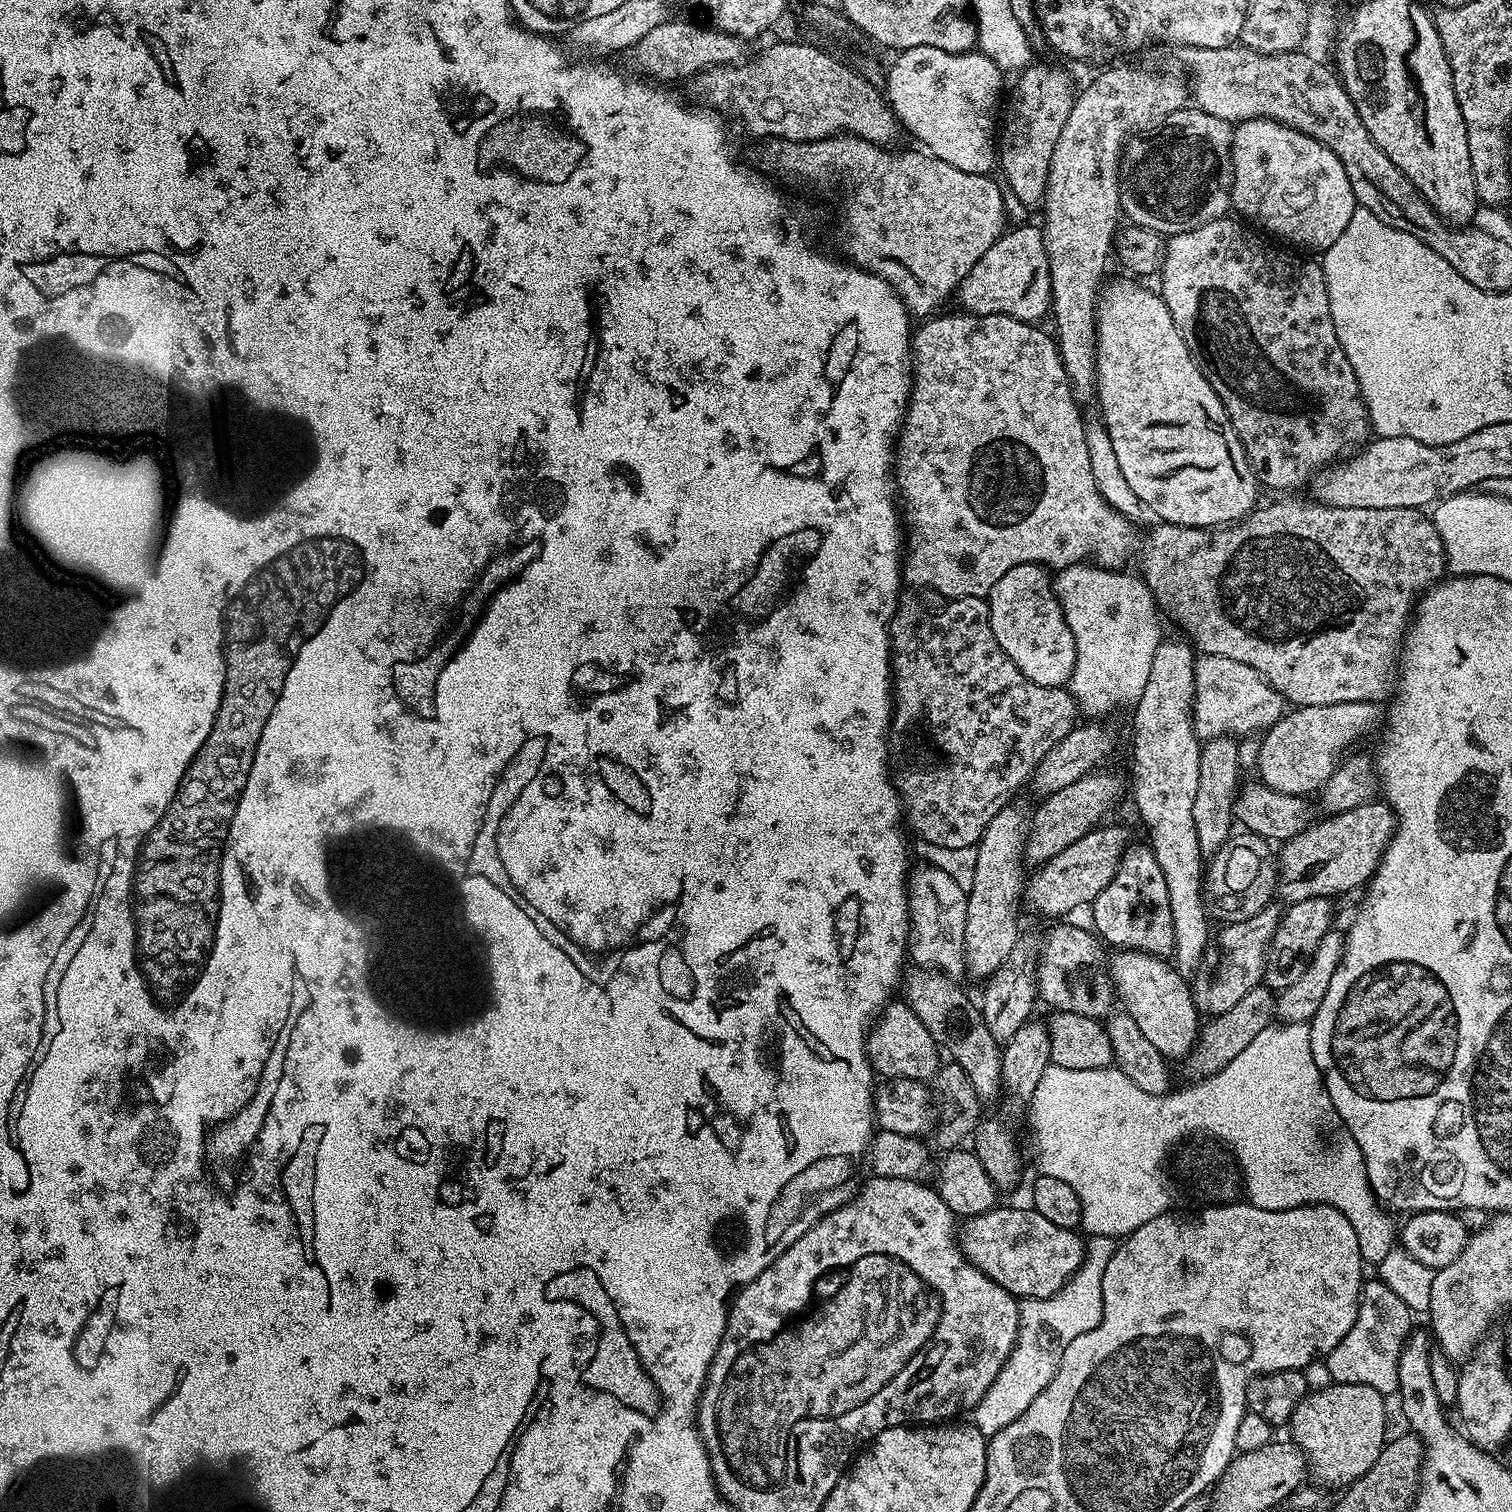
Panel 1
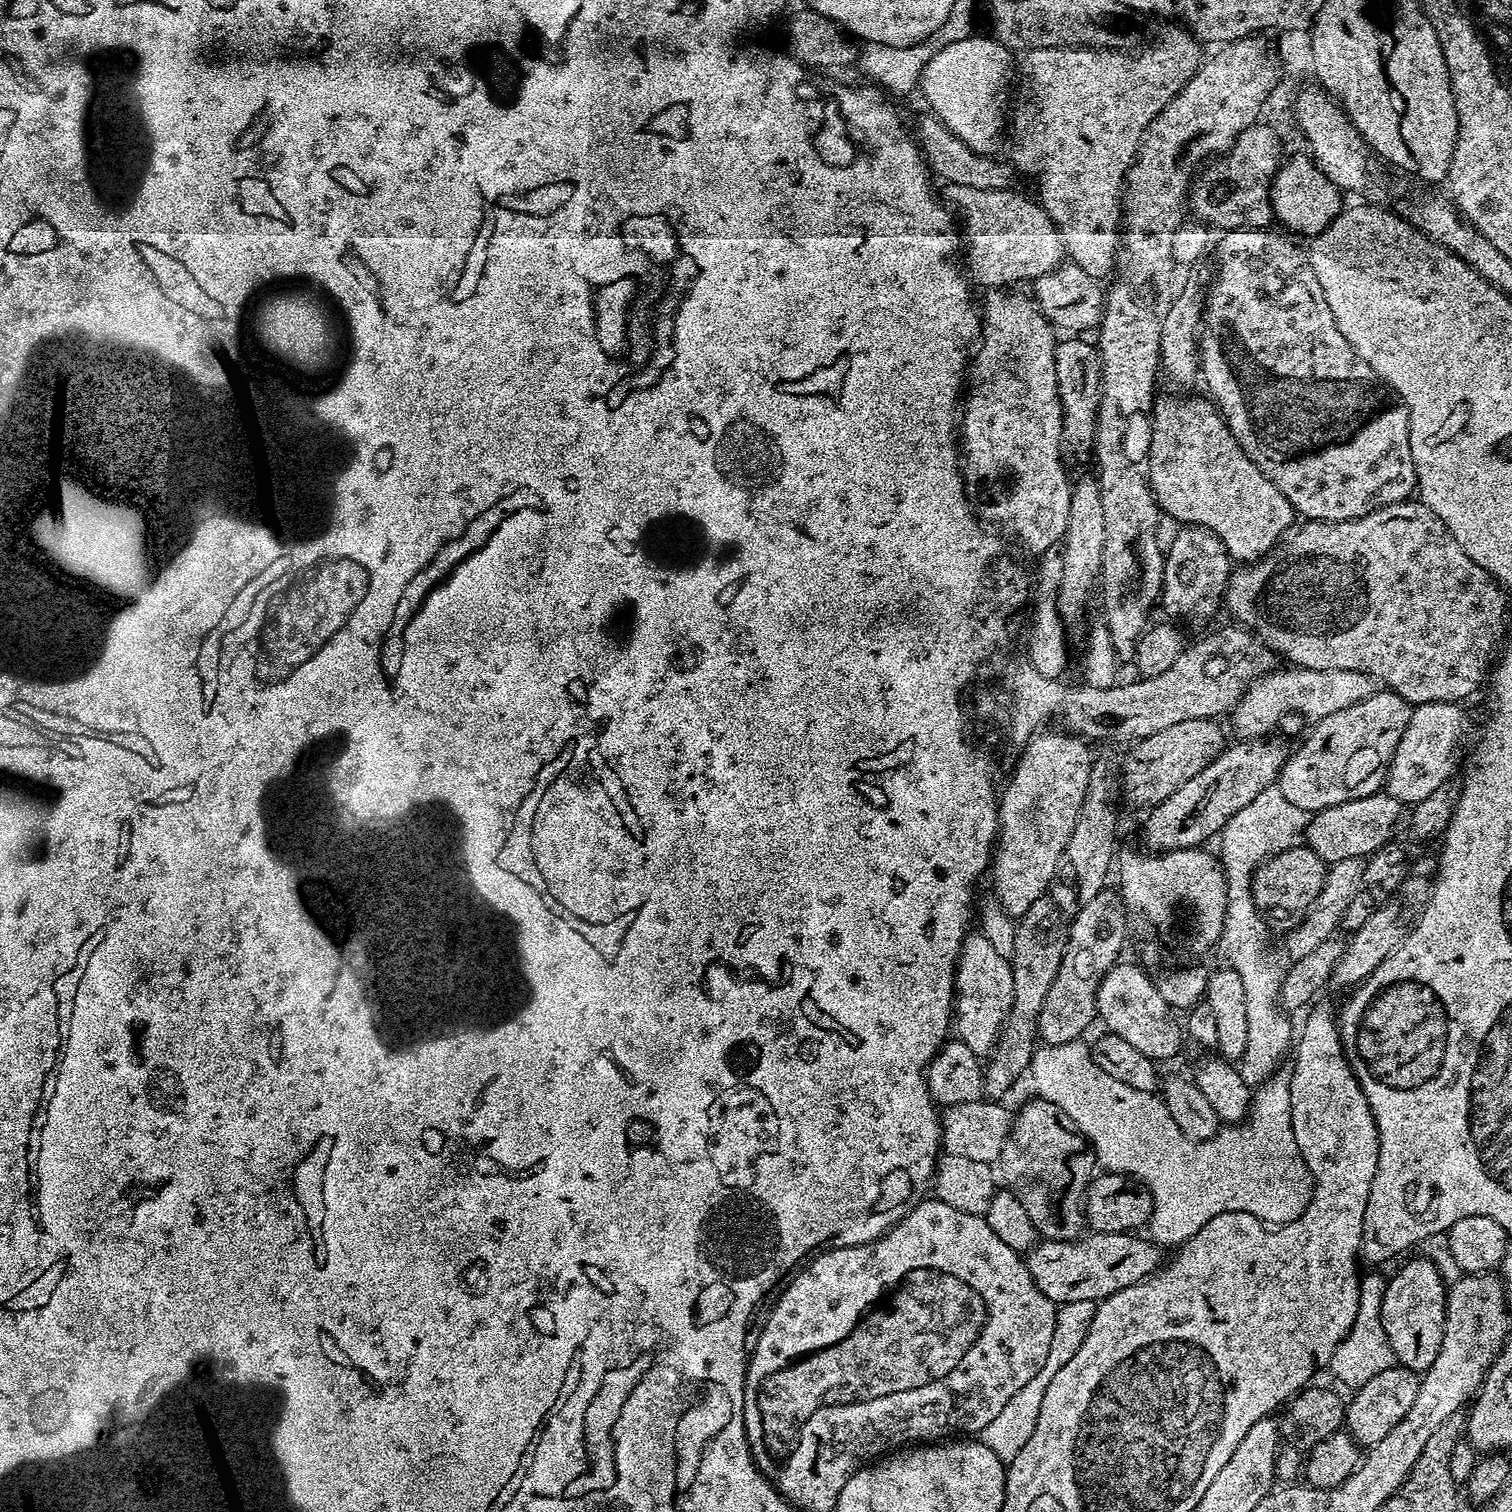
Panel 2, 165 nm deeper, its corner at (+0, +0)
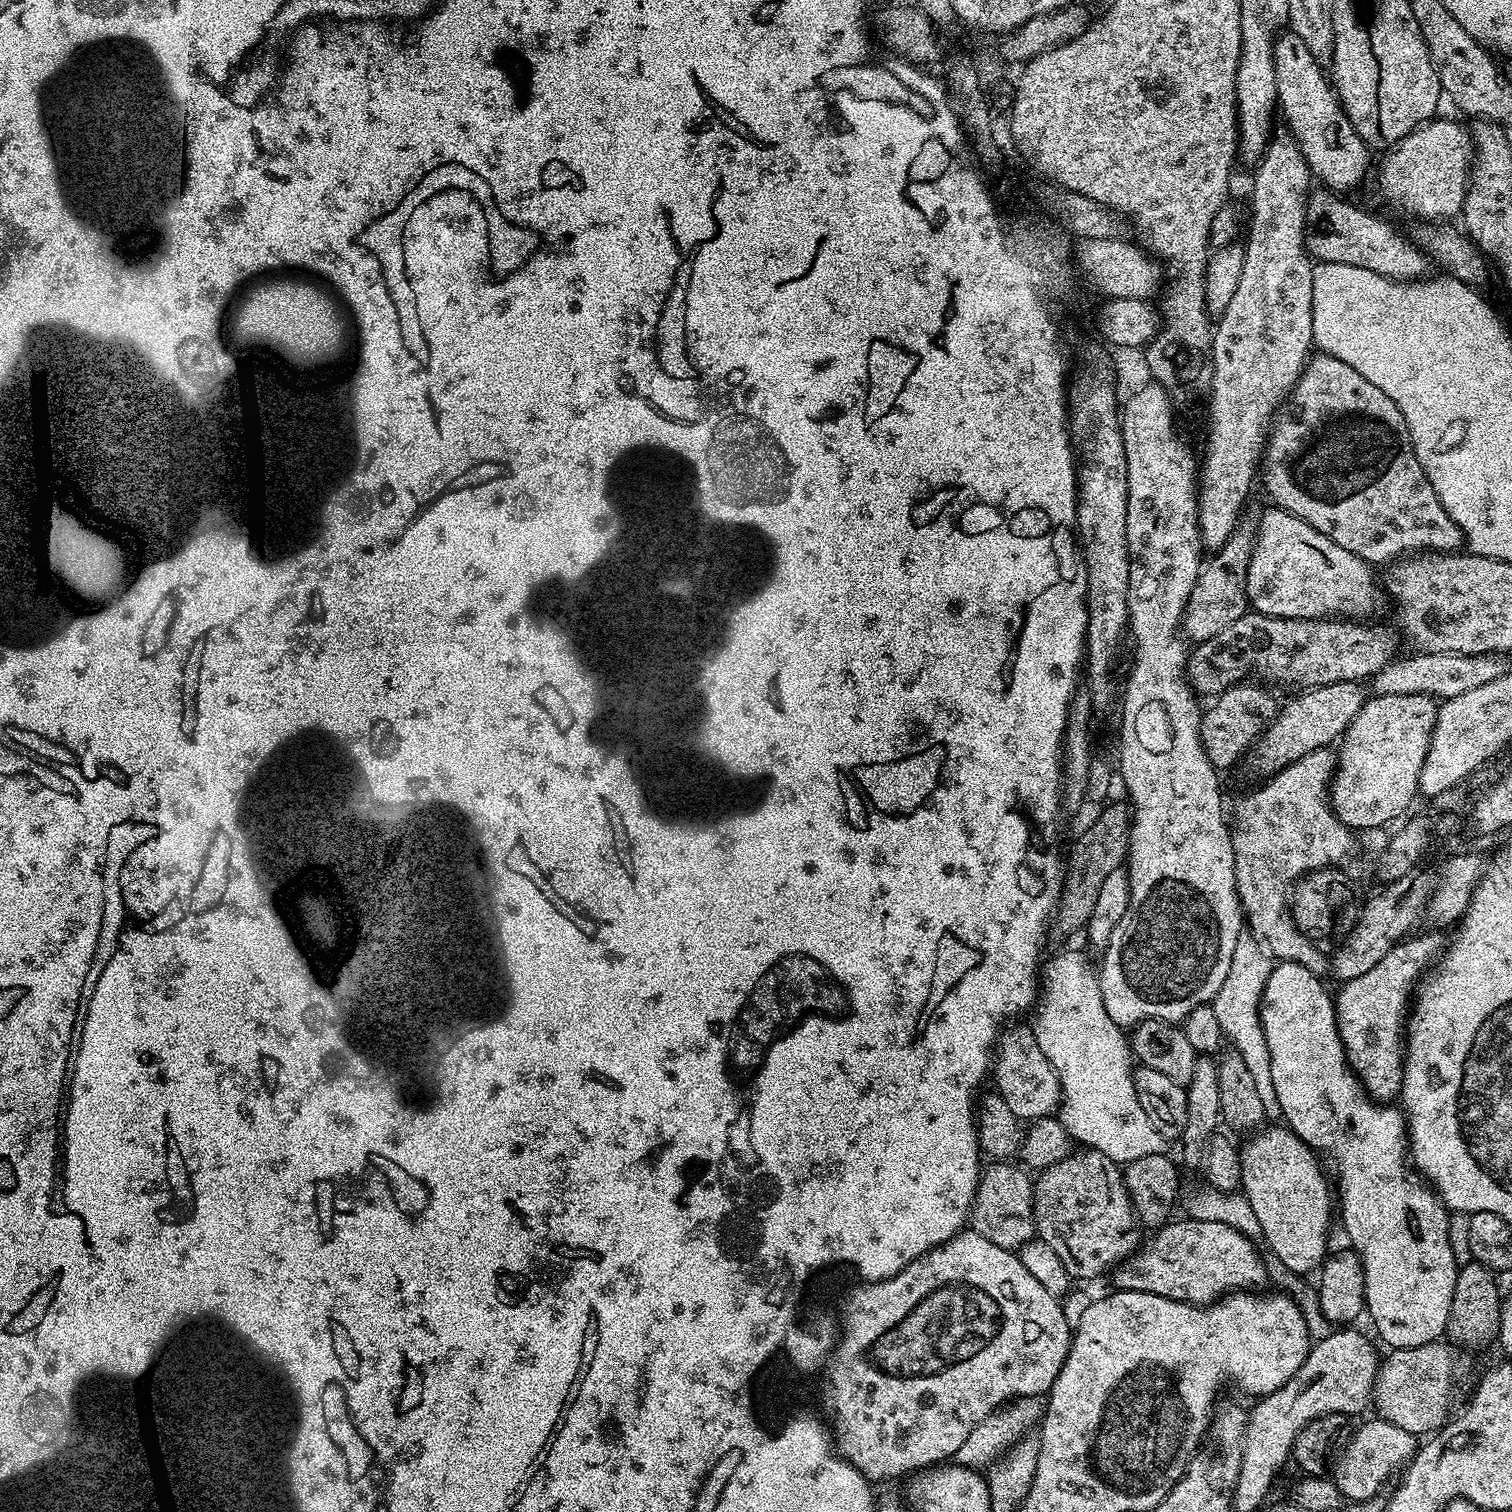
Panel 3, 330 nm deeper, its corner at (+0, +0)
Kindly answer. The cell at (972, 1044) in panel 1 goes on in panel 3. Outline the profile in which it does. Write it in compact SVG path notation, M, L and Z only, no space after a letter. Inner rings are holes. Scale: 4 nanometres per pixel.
M1093 1148L1081 1153L1043 1169L1033 1187L1035 1235L1062 1258L1073 1281L1096 1280L1103 1272L1111 1273L1142 1243L1142 1228L1128 1197L1121 1165Z

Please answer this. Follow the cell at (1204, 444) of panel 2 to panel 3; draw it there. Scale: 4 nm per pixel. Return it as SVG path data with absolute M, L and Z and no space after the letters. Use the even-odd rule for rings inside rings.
M1275 506L1269 507L1269 512L1261 518L1260 524L1256 528L1256 542L1252 545L1252 557L1248 563L1248 574L1244 582L1244 591L1247 595L1247 603L1251 609L1264 616L1285 617L1287 619L1298 620L1326 620L1329 618L1372 618L1376 611L1384 604L1384 596L1386 600L1386 592L1376 581L1377 569L1368 561L1364 560L1358 554L1354 554L1350 550L1342 550L1342 546L1338 546L1330 538L1326 538L1326 534L1322 534L1318 530L1314 530L1314 526L1310 526L1306 522L1302 522L1302 518L1298 518L1294 514L1290 514L1284 508Z

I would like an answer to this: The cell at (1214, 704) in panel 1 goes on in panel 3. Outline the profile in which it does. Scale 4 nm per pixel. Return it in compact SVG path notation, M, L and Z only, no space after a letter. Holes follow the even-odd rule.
M1421 652L1416 656L1408 656L1391 660L1386 666L1370 677L1371 691L1377 696L1386 694L1433 694L1435 697L1449 700L1474 686L1484 686L1494 678L1500 678L1510 670L1509 657L1502 652L1486 654L1454 654L1453 652Z

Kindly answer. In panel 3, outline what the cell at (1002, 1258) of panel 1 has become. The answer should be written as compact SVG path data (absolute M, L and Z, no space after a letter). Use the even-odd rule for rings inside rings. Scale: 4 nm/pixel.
M1179 1218L1173 1219L1171 1222L1164 1225L1162 1228L1155 1229L1152 1241L1141 1243L1140 1247L1136 1249L1132 1255L1126 1257L1123 1262L1116 1265L1110 1273L1110 1279L1112 1279L1111 1287L1121 1292L1145 1292L1146 1294L1158 1294L1159 1296L1165 1296L1171 1300L1181 1300L1187 1304L1194 1304L1197 1306L1203 1306L1206 1304L1213 1304L1216 1300L1219 1300L1223 1296L1227 1296L1229 1292L1243 1292L1245 1290L1260 1290L1265 1286L1268 1279L1266 1272L1266 1266L1264 1265L1264 1257L1261 1249L1256 1249L1257 1245L1248 1236L1243 1236L1238 1230L1234 1230L1234 1226L1226 1226L1222 1222L1206 1222L1205 1220L1193 1220L1191 1218Z

